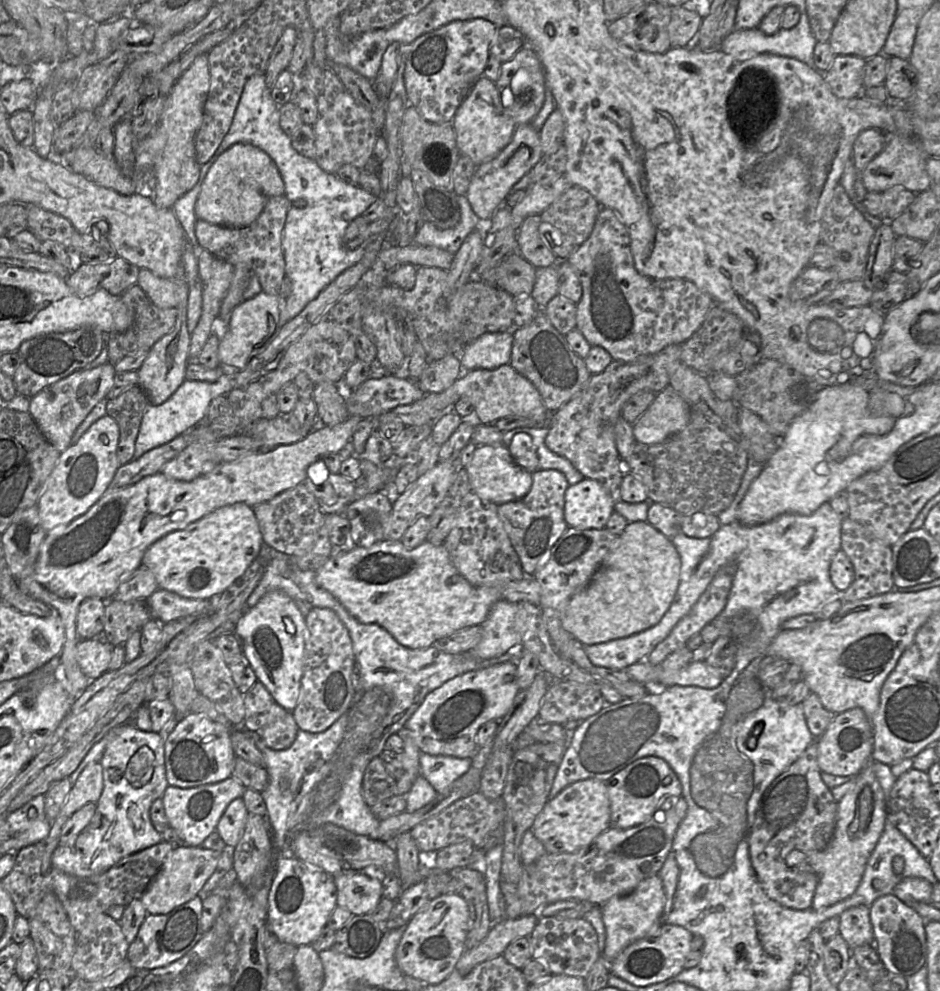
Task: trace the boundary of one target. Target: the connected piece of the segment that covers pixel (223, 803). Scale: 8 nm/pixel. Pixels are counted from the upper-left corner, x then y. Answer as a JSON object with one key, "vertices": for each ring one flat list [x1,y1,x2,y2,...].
{"vertices":[[233,777,221,782,196,786,193,788,166,788,161,799,170,827,181,842,189,847,199,847,213,832,227,806,236,798,241,798,246,788]]}

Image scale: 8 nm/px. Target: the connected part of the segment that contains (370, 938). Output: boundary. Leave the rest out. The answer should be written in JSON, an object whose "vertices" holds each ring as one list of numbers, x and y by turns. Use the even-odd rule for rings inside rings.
{"vertices":[[371,914,353,916,349,922,336,931,335,941,331,949,354,958,367,958,377,949,385,932,384,923,378,923]]}

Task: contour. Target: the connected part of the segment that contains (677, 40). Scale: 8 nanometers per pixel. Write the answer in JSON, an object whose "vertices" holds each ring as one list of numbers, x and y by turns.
{"vertices":[[683,6,671,7,668,34,671,47,691,45,700,30,703,17,694,10]]}

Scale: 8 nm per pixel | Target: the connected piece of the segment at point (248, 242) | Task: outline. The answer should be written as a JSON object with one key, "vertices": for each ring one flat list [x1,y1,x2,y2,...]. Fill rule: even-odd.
{"vertices":[[285,195,271,197,258,218,250,225,241,228,220,226,197,219,195,235,198,244,231,264,246,265,259,278,262,291,270,295,279,295,285,277,285,260,282,250,282,232,285,225,289,200]]}

